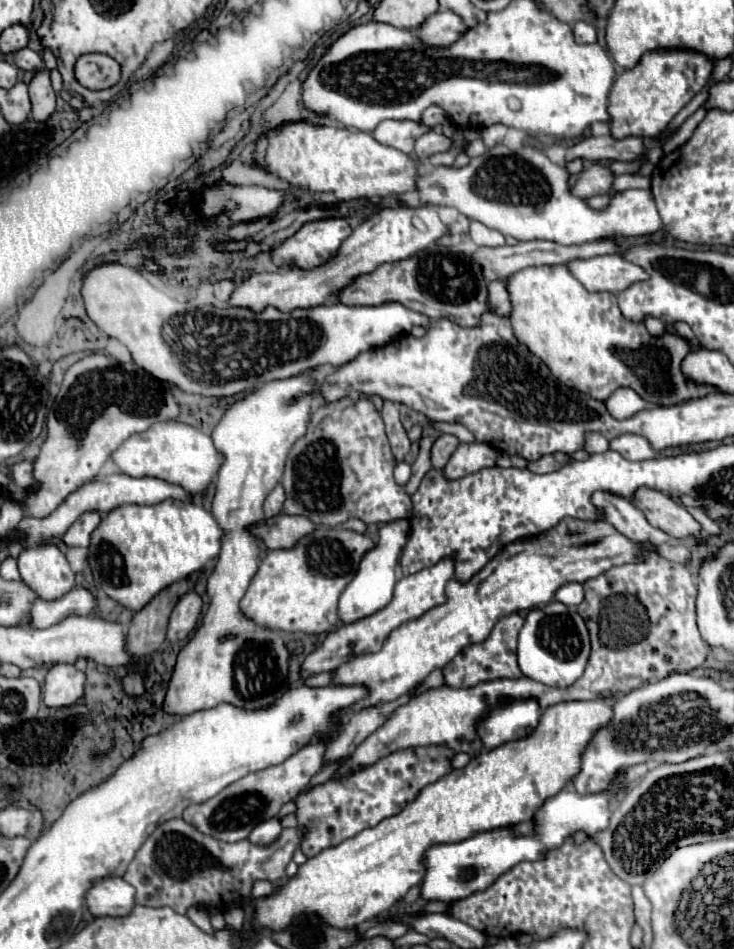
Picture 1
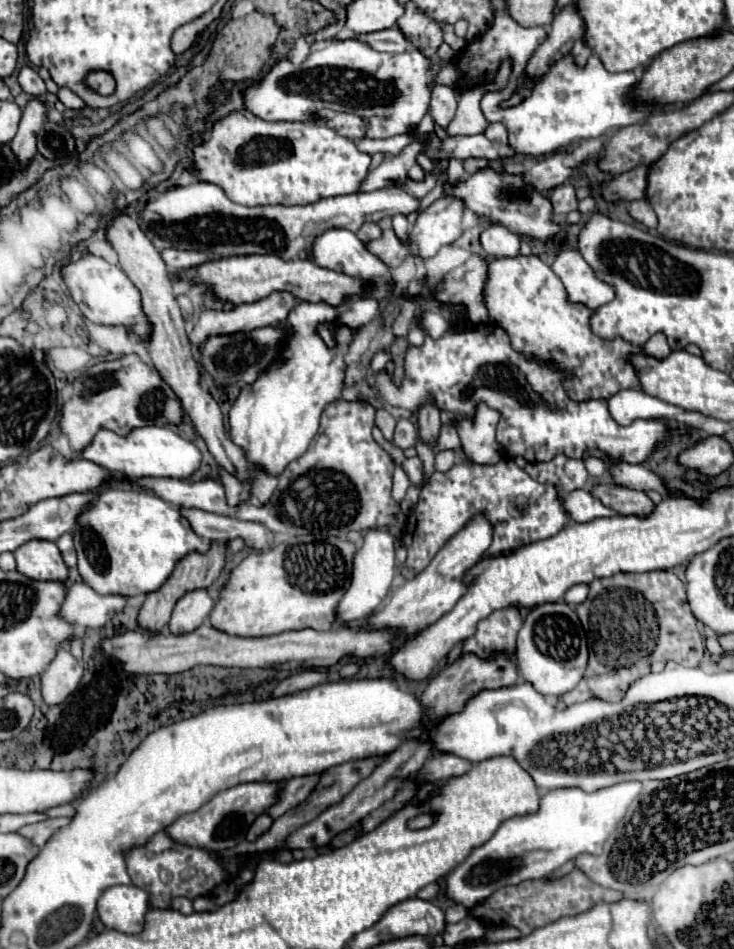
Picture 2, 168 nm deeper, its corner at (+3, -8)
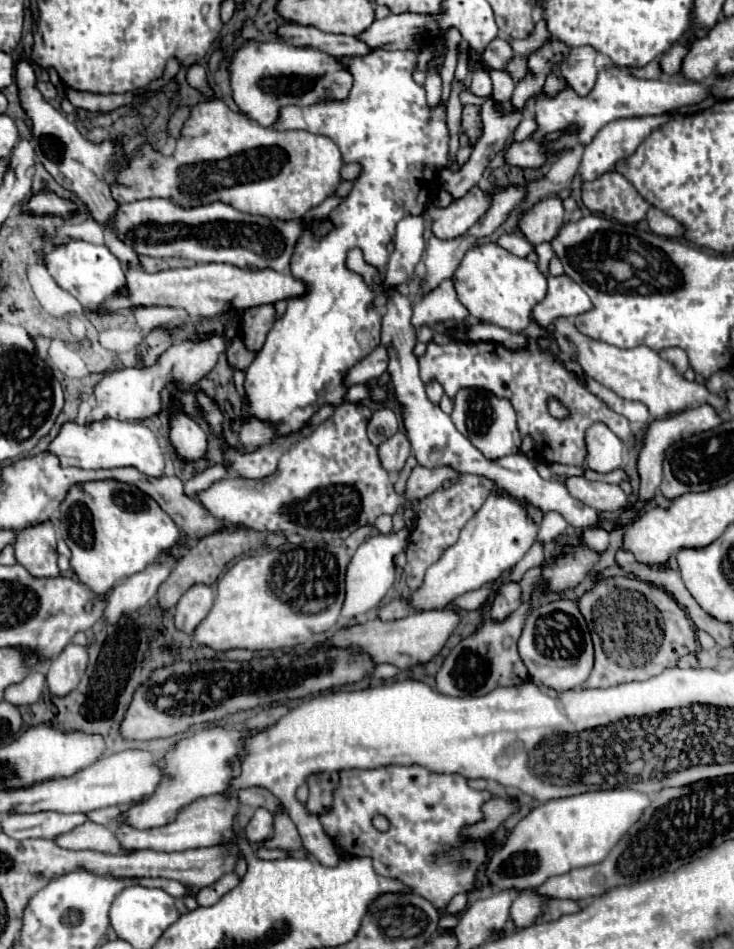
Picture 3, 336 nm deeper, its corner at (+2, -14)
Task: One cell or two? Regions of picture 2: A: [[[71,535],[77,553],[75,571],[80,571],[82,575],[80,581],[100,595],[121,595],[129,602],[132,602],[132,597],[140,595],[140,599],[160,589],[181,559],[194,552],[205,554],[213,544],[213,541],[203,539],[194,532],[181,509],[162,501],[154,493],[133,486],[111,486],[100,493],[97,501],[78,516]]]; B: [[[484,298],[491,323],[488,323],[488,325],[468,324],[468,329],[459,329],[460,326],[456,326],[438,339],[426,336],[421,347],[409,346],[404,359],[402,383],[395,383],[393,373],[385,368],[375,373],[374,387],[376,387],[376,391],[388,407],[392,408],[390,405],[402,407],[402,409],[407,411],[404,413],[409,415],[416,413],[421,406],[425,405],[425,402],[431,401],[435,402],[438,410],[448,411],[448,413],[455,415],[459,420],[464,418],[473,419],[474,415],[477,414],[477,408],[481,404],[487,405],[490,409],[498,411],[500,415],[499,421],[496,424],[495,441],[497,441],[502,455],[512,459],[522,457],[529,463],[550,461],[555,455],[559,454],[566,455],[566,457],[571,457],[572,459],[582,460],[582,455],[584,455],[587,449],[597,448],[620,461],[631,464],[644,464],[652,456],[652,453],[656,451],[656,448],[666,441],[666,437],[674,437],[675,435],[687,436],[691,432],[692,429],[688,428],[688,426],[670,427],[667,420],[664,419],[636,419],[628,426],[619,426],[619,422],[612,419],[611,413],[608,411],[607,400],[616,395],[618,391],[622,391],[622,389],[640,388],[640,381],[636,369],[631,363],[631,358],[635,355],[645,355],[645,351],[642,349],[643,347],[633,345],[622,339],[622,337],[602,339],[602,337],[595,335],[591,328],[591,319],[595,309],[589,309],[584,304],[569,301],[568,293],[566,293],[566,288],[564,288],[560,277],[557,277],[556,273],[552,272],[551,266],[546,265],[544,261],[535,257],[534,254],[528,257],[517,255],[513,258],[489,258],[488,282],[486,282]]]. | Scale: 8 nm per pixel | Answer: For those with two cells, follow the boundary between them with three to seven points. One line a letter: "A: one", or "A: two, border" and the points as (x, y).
A: one
B: two, border (491, 323), (503, 330), (515, 350), (560, 372), (562, 388), (571, 400), (606, 400)

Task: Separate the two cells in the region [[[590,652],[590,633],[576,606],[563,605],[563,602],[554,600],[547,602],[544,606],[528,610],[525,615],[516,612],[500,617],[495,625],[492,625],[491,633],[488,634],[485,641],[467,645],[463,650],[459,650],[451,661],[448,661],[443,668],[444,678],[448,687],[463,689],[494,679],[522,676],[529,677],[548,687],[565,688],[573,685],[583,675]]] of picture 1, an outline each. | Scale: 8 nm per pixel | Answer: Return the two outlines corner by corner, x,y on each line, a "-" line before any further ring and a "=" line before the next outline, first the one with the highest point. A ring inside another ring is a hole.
554,600
525,613
517,647
518,665
523,676
548,687
568,687
583,675
590,652
590,633
576,606
=
520,612
500,617
492,625
491,633
485,641
467,645
452,657
443,668
444,678
448,687
468,689
478,683
502,678
520,678
523,672
518,665
517,647
518,634
524,624
525,615

